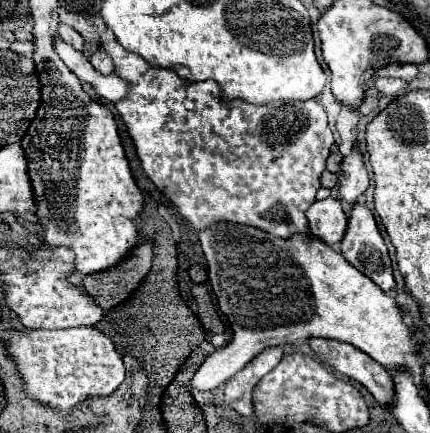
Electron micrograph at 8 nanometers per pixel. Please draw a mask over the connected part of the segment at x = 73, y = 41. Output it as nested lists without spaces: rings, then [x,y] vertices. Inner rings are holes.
[[[58,26],[58,34],[60,34],[60,38],[64,40],[64,42],[68,42],[72,48],[76,48],[76,50],[82,50],[82,44],[84,44],[84,38],[72,28],[72,26]]]

